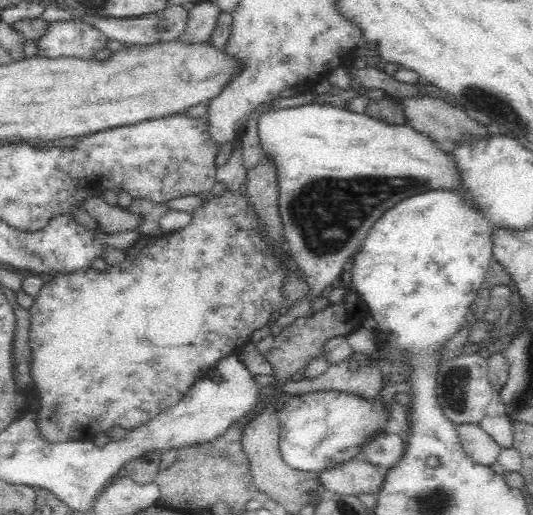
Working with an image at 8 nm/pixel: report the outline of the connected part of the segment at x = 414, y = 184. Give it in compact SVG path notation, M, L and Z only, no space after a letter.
M308 103L262 113L257 121L257 130L262 146L261 157L271 157L276 166L280 195L277 203L282 217L285 247L310 286L307 297L298 299L292 307L288 307L285 314L276 315L274 321L269 324L270 334L274 336L295 319L311 313L314 299L324 294L330 283L340 277L345 261L357 253L372 225L394 203L432 191L431 189L450 189L464 195L459 169L453 157L431 137L418 133L407 123L388 123L364 112L345 110L337 104Z

